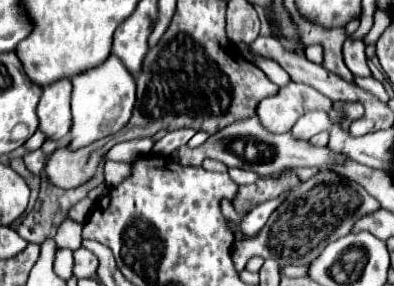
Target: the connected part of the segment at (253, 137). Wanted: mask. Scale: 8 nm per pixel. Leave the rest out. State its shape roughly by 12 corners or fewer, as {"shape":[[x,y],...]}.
{"shape":[[256,116],[226,126],[176,162],[216,158],[260,176],[332,170],[350,160],[328,146],[262,130]]}

